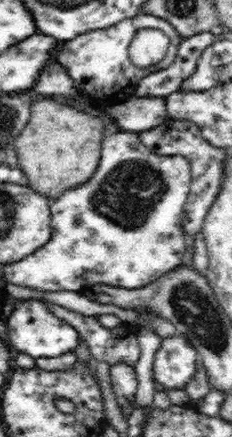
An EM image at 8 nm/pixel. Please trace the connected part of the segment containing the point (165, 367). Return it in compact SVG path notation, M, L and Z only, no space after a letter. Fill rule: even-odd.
M184 335L162 338L160 349L154 355L152 376L165 390L185 389L197 372L198 355L196 349Z

